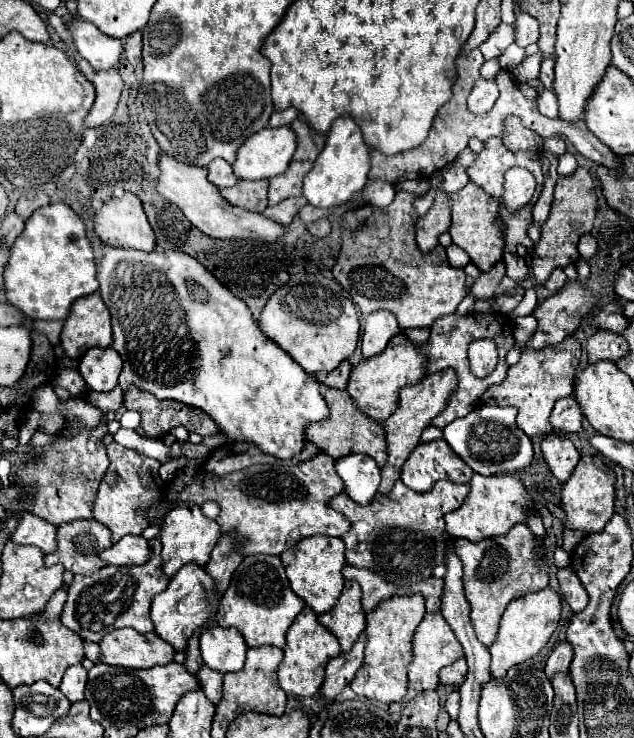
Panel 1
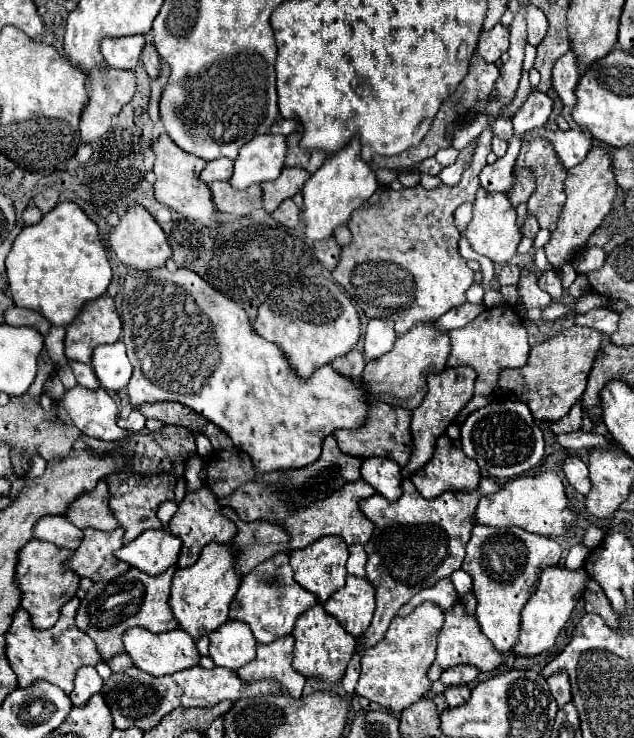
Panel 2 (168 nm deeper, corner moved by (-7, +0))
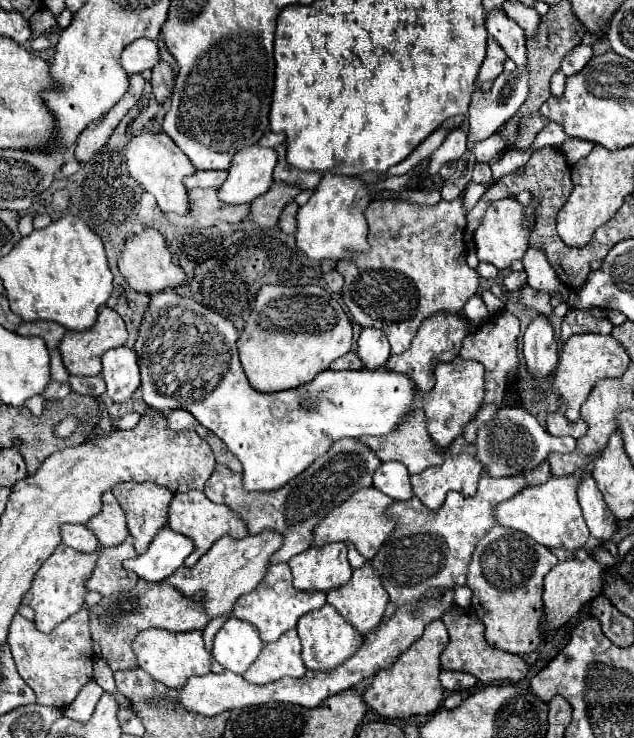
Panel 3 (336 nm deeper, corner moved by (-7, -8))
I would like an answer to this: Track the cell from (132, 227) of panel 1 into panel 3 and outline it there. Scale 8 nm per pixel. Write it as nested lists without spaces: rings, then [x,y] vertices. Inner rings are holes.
[[[145,228],[143,232],[129,236],[125,240],[125,248],[119,258],[119,272],[123,274],[123,278],[133,290],[143,294],[155,294],[167,288],[177,288],[185,280],[185,274],[181,272],[181,268],[173,264],[173,258],[167,250],[163,234],[155,228]]]

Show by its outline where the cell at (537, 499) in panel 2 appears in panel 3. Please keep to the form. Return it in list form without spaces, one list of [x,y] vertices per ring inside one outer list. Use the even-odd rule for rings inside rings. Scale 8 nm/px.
[[[551,476],[541,486],[527,486],[521,492],[517,492],[513,498],[497,504],[493,510],[495,518],[501,526],[519,530],[547,548],[563,548],[567,552],[575,552],[583,548],[589,540],[589,528],[583,520],[581,506],[577,502],[579,482],[581,480],[573,476],[565,476],[565,478]]]

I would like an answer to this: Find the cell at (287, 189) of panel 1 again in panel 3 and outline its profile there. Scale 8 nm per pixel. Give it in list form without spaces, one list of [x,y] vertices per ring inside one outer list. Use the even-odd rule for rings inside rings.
[[[275,182],[269,188],[269,192],[261,194],[261,196],[257,196],[257,200],[253,200],[251,218],[263,228],[273,228],[277,224],[283,208],[289,202],[293,202],[293,198],[301,192],[303,190],[299,186],[291,186],[291,184],[285,184],[285,182]]]

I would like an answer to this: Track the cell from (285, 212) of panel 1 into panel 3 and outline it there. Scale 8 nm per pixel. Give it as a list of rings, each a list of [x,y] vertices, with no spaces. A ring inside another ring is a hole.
[[[295,202],[287,204],[285,210],[281,212],[281,218],[279,218],[279,228],[285,232],[285,234],[295,234],[295,228],[297,228],[297,210],[299,206]]]

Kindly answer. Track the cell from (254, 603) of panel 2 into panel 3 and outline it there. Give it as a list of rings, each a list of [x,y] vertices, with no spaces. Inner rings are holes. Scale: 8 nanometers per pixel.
[[[285,562],[281,564],[273,564],[269,566],[267,574],[263,576],[263,580],[257,584],[257,588],[249,594],[243,594],[235,606],[233,606],[233,616],[239,620],[245,620],[249,624],[253,624],[259,630],[259,636],[265,644],[279,640],[281,634],[293,630],[297,626],[297,620],[311,612],[317,610],[325,604],[325,594],[323,592],[299,592],[293,588],[291,584],[291,570]]]

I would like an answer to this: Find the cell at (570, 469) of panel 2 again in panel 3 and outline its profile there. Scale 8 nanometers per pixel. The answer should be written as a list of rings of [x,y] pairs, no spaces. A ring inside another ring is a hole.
[[[585,476],[585,480],[581,482],[581,488],[577,490],[577,496],[583,508],[585,522],[591,530],[591,536],[595,536],[599,542],[607,542],[617,530],[617,520],[613,518],[607,504],[603,502],[603,494],[599,492],[591,476]]]

